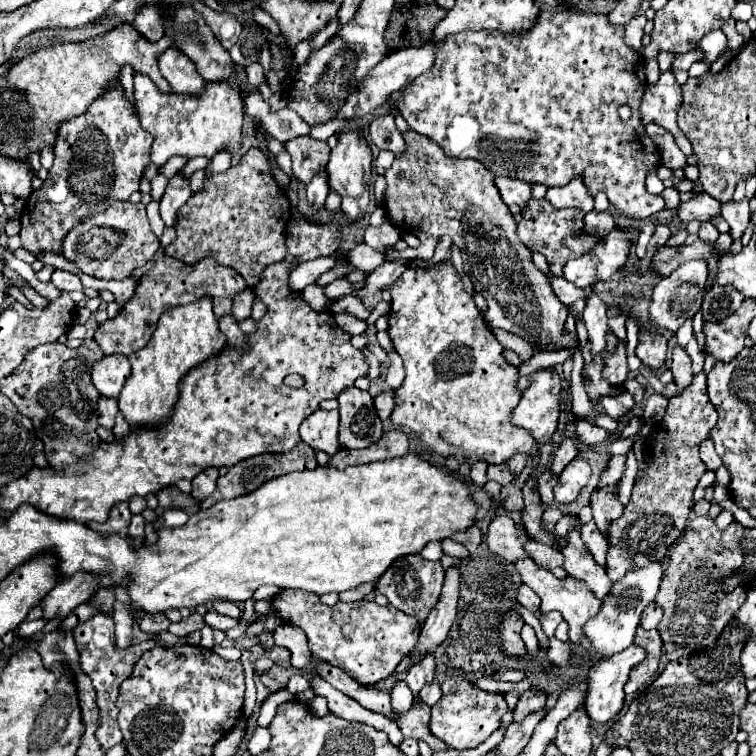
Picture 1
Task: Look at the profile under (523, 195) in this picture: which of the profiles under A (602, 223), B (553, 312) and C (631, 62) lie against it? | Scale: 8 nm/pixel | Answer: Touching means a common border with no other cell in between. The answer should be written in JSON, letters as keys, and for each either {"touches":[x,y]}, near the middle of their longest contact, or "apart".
{"A":"apart","B":{"touches":[499,192]},"C":{"touches":[514,178]}}

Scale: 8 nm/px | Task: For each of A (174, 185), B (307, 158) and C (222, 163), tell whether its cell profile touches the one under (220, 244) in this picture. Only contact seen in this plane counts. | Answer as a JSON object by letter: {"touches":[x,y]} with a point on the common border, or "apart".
{"A":{"touches":[181,207]},"B":"apart","C":{"touches":[219,173]}}

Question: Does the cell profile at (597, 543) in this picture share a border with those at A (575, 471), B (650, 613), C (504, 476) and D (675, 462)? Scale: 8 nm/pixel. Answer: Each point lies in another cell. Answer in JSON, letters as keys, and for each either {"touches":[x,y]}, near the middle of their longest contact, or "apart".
{"A":"apart","B":"apart","C":"apart","D":{"touches":[607,550]}}

